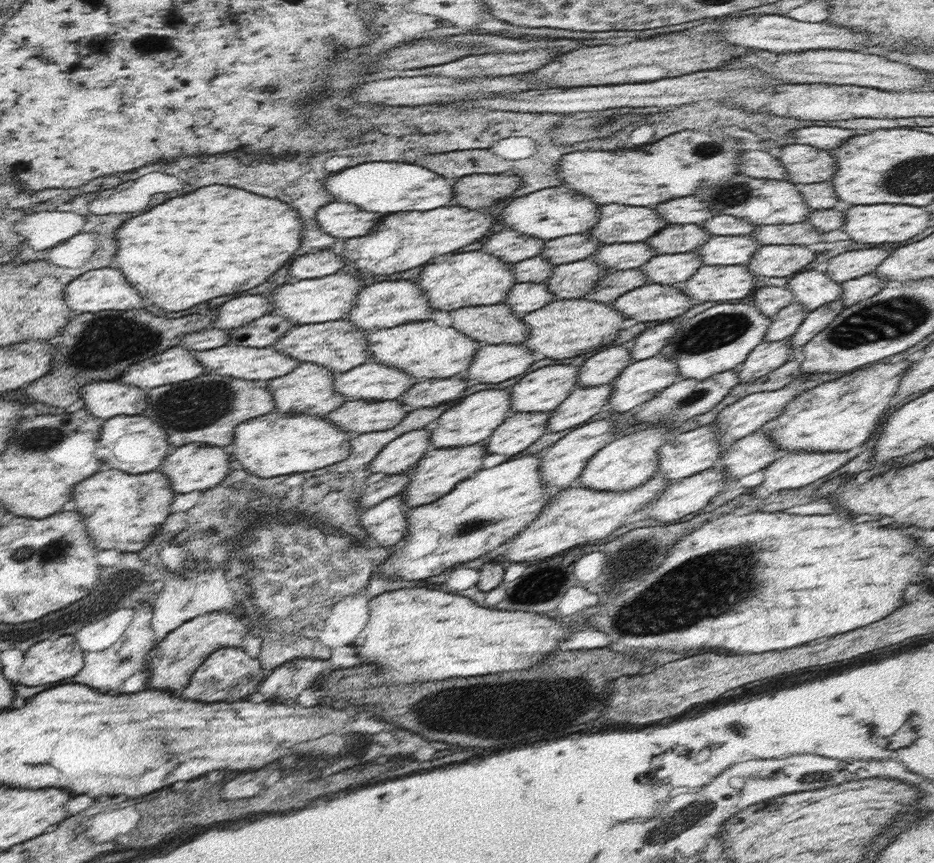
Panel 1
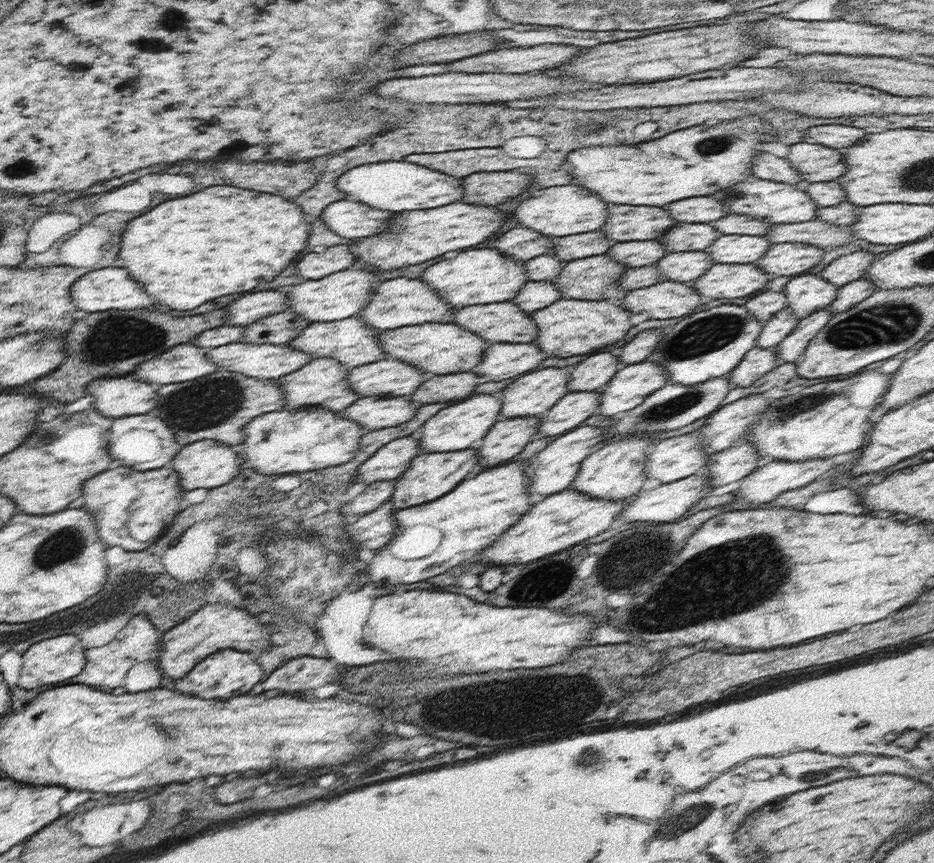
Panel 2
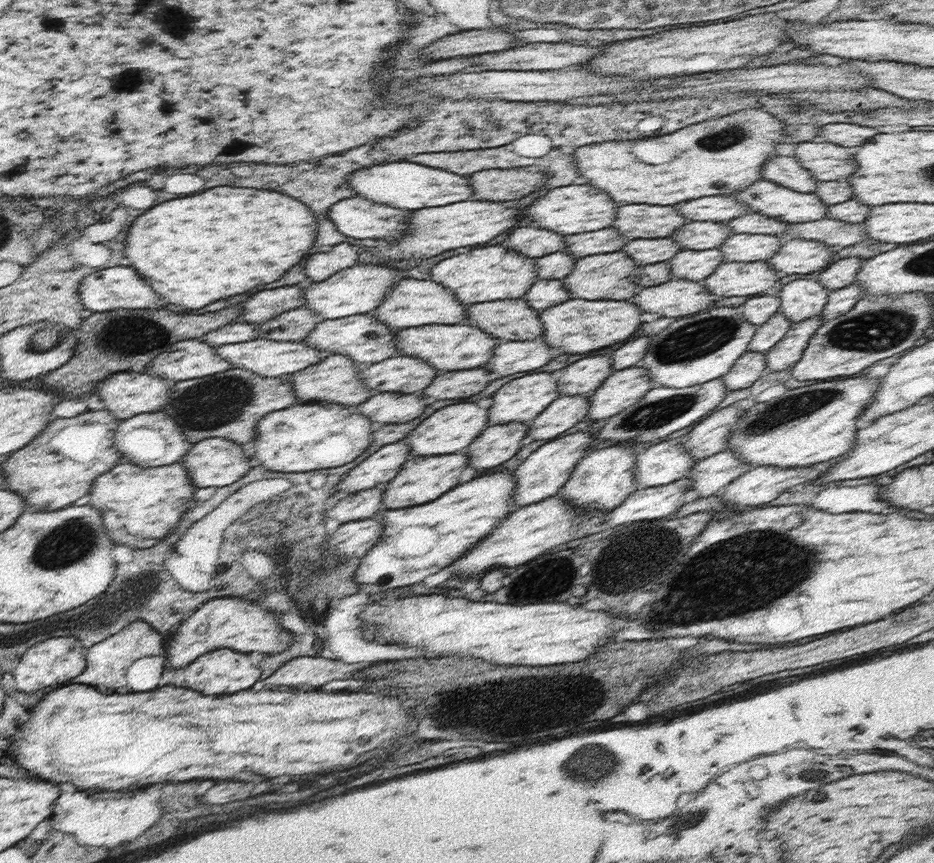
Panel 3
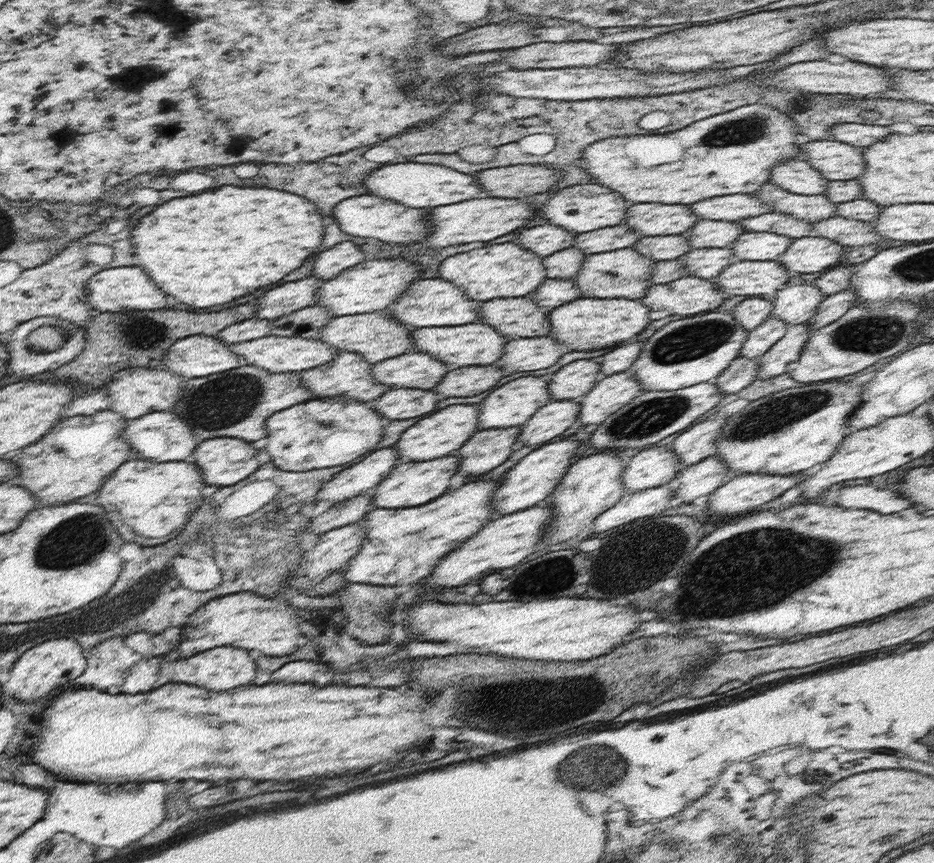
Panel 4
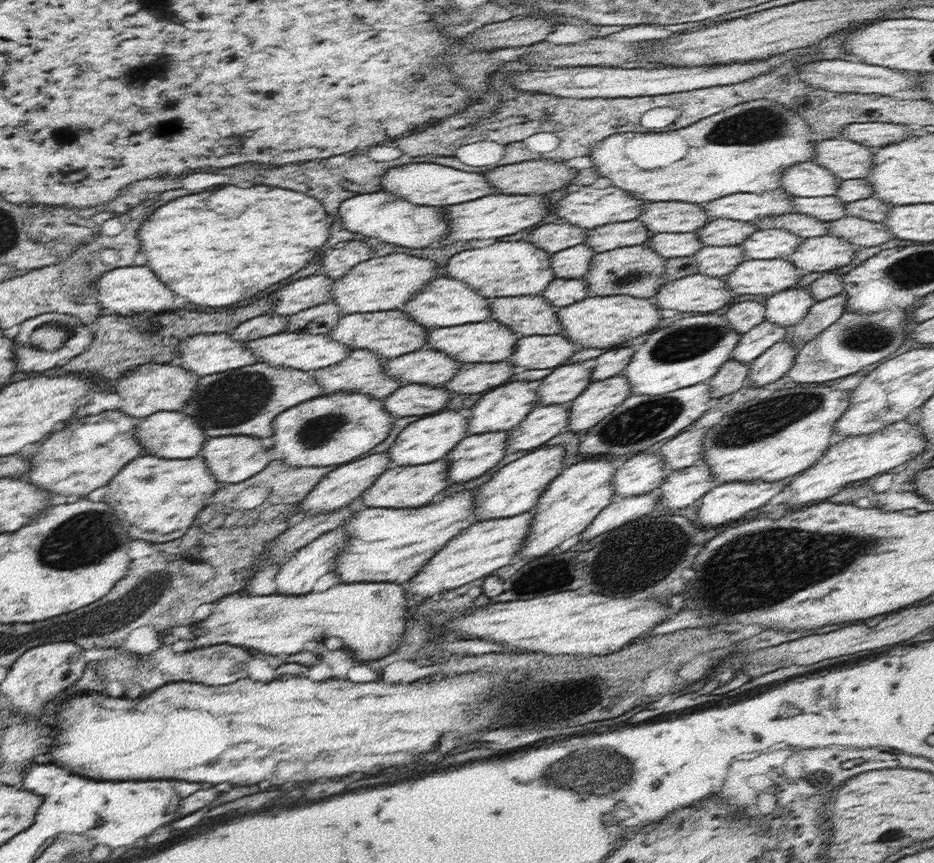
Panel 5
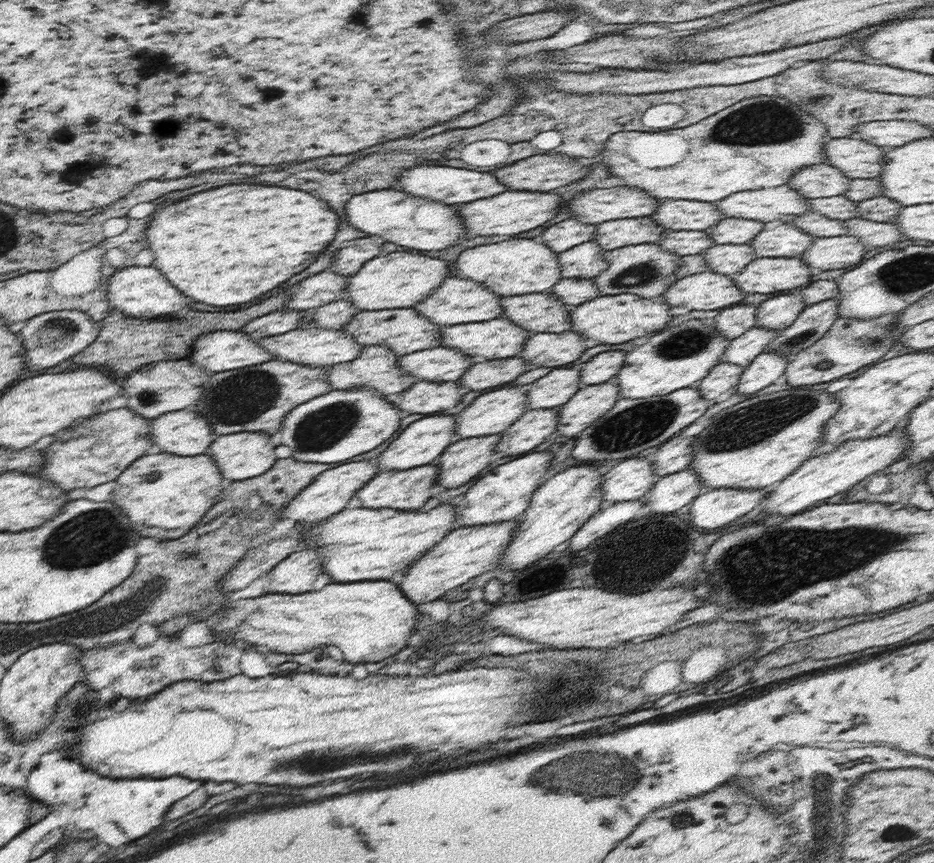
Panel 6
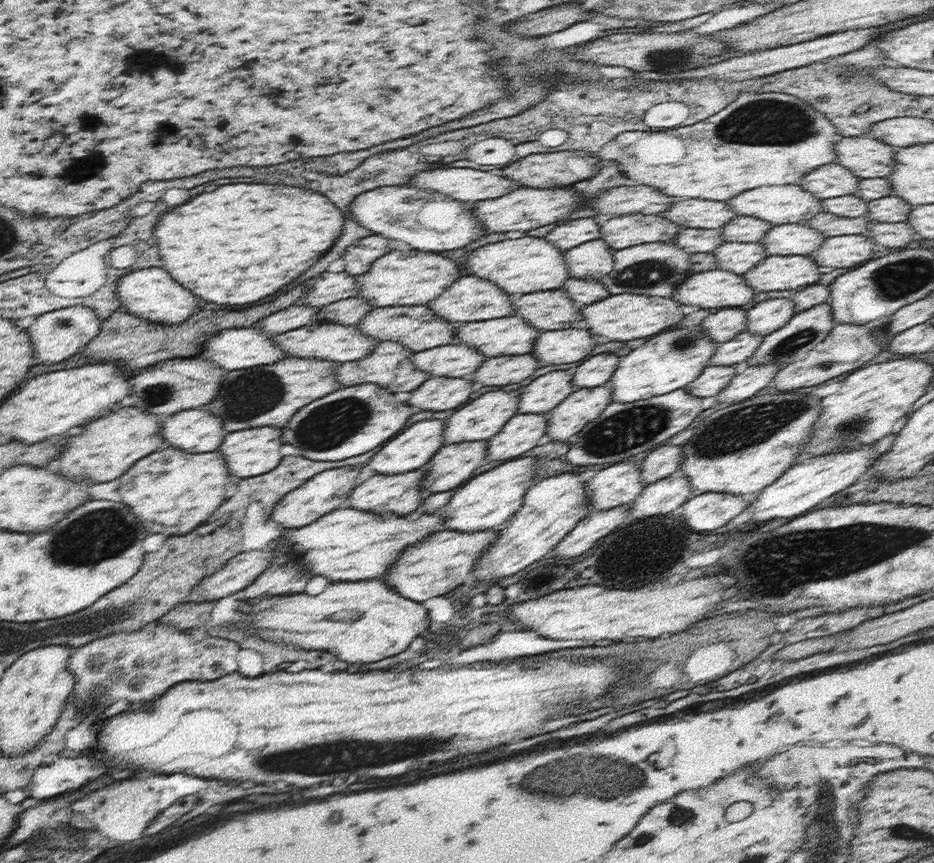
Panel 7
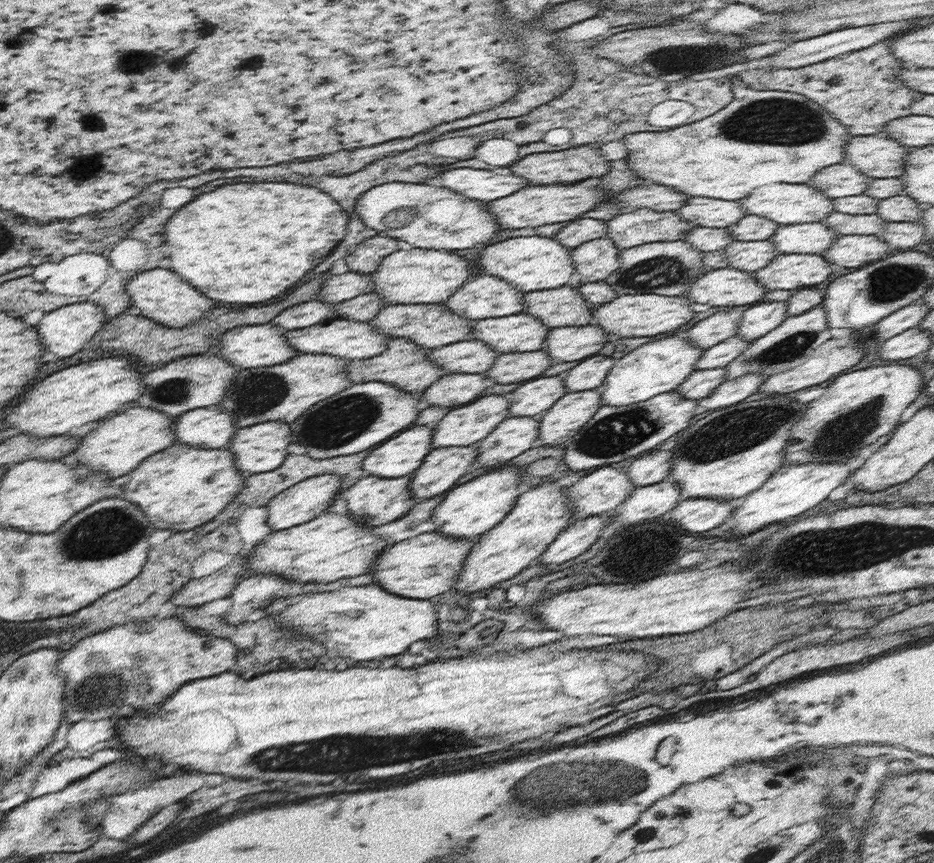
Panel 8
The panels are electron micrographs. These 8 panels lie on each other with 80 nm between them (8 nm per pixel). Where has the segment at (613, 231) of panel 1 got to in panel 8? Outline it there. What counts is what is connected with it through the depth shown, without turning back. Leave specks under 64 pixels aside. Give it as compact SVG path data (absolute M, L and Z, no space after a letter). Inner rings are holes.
M689 197L687 203L677 210L682 220L696 227L732 227L746 215L743 199L722 200L708 197Z

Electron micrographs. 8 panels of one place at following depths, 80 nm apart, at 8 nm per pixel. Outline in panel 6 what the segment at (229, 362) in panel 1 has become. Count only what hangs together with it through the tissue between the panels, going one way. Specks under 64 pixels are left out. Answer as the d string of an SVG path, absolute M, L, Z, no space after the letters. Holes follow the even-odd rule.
M300 328L268 336L259 342L261 347L271 354L272 358L280 361L289 360L296 364L307 364L308 366L330 366L340 364L342 361L348 362L354 360L363 347L357 344L351 336L343 332L343 329L332 330L331 328Z

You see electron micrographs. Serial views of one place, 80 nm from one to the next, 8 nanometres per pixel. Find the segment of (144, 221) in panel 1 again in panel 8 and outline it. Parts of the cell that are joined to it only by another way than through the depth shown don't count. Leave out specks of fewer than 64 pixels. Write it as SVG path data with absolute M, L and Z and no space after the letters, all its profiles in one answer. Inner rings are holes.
M290 182L224 184L178 210L164 228L172 270L208 298L256 304L286 292L344 240L349 214L318 188Z

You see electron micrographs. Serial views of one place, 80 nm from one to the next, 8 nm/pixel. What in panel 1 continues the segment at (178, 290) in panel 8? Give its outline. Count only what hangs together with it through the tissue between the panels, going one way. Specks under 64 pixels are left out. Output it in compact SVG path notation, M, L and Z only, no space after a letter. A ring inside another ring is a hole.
M118 268L86 271L66 286L64 296L66 304L78 313L132 310L142 306L142 298Z

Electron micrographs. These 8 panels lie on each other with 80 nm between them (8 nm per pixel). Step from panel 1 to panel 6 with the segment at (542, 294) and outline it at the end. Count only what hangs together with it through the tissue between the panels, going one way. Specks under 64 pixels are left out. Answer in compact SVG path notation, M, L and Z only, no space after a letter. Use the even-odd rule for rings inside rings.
M562 277L553 286L552 291L557 296L557 299L564 303L568 311L600 295L593 279Z

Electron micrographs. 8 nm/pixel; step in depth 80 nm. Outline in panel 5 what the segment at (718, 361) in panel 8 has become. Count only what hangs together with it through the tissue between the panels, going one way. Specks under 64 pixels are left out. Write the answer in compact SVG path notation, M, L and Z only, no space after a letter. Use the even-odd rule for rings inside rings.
M765 320L757 324L750 332L741 335L731 358L750 365L773 344L785 338L787 331L788 329L783 326Z

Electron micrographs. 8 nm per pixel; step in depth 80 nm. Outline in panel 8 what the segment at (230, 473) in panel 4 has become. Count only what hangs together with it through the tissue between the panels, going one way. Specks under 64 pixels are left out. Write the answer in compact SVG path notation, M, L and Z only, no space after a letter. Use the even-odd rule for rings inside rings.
M271 420L235 430L232 442L227 446L235 456L235 465L244 477L278 468L288 454L286 448L293 442L292 429L283 420Z

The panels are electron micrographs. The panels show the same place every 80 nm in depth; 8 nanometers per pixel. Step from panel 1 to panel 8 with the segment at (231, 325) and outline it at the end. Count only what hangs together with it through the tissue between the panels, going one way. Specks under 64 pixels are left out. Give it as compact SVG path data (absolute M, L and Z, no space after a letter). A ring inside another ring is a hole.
M354 271L330 275L325 281L320 294L315 298L326 302L341 303L355 296L373 291L371 274Z

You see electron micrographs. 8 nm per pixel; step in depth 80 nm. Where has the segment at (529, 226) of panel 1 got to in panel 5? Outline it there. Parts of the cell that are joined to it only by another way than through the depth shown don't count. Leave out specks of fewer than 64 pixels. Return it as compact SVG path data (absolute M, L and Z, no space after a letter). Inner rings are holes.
M584 186L580 190L569 192L563 199L558 201L554 212L560 216L562 221L573 224L574 226L592 230L605 224L624 222L637 219L645 207L646 202L630 196L626 190L610 186L609 188L592 188Z

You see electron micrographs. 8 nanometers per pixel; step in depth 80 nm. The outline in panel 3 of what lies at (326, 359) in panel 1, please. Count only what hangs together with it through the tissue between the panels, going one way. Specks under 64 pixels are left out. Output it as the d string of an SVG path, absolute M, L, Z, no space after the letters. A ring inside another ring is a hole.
M364 313L334 320L320 320L304 341L327 354L342 354L352 358L355 364L369 366L398 353L395 348L396 333L395 329L388 328L374 314Z

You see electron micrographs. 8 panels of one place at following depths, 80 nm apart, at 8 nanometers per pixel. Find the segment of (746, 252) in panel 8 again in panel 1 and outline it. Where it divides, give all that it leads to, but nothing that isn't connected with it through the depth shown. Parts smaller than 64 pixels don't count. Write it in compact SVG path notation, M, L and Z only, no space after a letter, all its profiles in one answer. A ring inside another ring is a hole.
M696 251L654 255L641 269L648 283L683 284L702 266Z

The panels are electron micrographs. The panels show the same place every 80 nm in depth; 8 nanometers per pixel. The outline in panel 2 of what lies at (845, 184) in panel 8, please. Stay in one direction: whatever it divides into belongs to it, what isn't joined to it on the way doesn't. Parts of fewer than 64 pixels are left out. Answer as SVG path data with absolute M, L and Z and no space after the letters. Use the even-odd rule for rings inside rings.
M757 152L751 166L751 172L761 180L772 180L792 184L792 186L804 181L801 174L787 158L776 157L770 152Z

